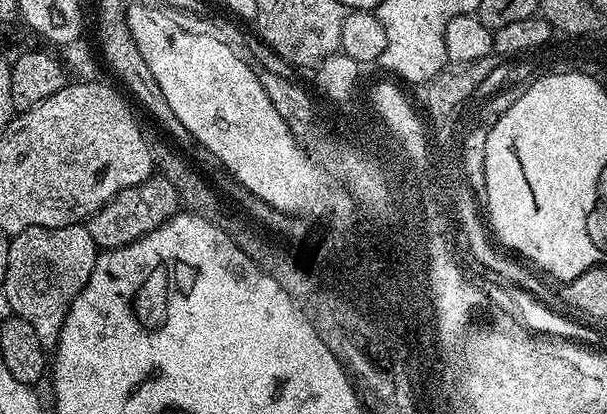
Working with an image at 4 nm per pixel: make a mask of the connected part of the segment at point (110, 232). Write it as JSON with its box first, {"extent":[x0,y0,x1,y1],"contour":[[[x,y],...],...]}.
{"extent":[85,176,180,251],"contour":[[[152,176],[147,182],[117,194],[111,202],[104,204],[104,208],[100,208],[88,219],[85,227],[98,245],[99,251],[115,250],[132,244],[137,238],[143,238],[148,232],[160,228],[160,224],[167,222],[173,214],[179,213],[179,210],[180,199],[176,188],[166,178]]]}

